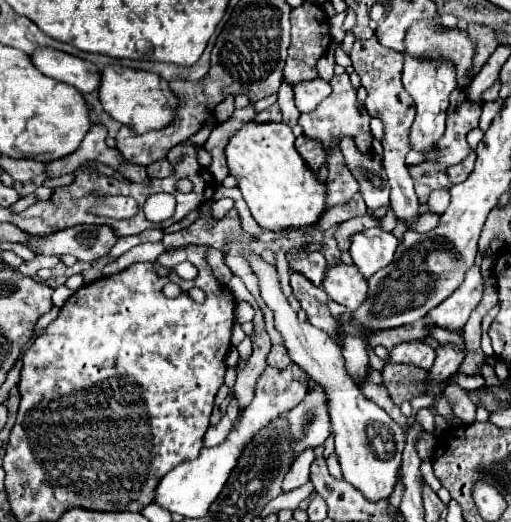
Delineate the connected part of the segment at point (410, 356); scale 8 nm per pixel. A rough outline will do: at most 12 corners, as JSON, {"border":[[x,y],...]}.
{"border":[[420,341],[396,345],[392,363],[410,363],[430,369],[434,349]]}

